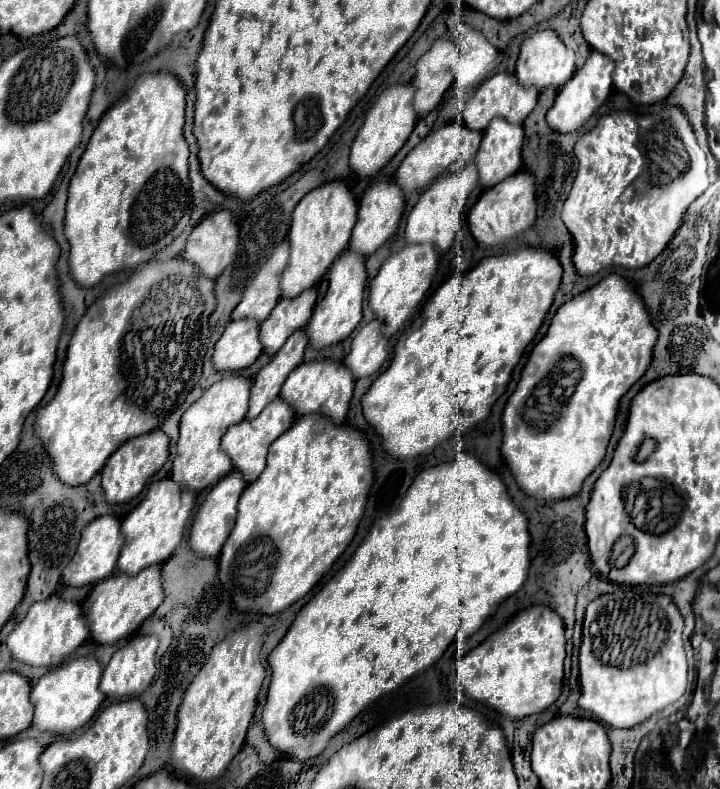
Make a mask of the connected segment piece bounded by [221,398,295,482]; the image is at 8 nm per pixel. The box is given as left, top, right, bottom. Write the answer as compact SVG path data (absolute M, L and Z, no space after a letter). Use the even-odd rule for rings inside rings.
M275 398L267 408L263 408L263 412L257 418L229 426L223 436L221 450L233 460L235 468L247 478L247 482L253 482L265 468L265 456L269 446L293 424L293 420L295 420L295 410L283 398Z

